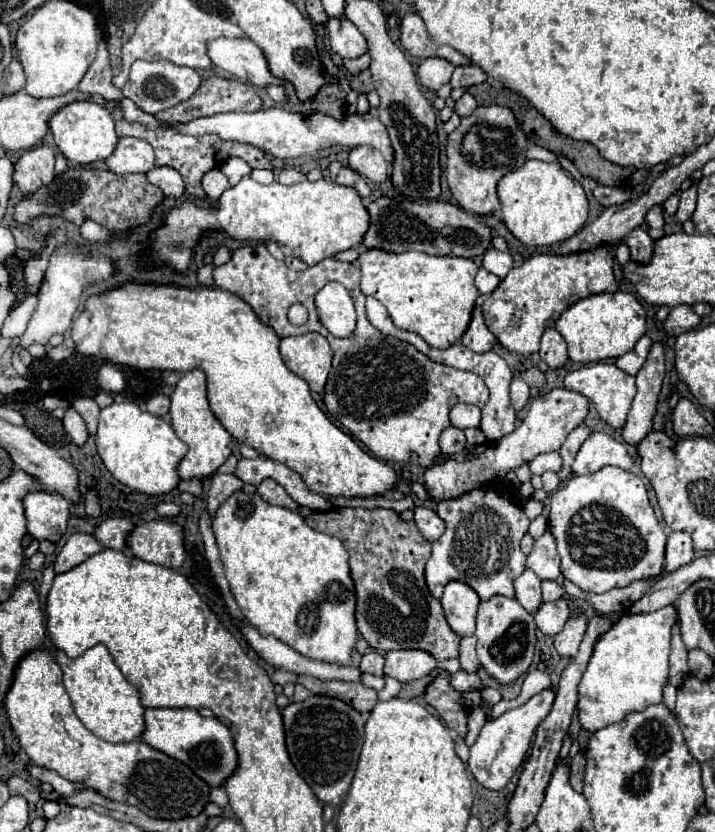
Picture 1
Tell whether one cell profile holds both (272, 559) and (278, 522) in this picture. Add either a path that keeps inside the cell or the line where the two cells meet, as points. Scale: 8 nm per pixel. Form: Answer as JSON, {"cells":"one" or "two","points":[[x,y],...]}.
{"cells":"one","points":[[287,538]]}

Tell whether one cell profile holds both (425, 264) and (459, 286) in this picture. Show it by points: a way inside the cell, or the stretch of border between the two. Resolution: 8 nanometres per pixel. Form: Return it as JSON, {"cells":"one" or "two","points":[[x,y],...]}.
{"cells":"one","points":[[444,273]]}

